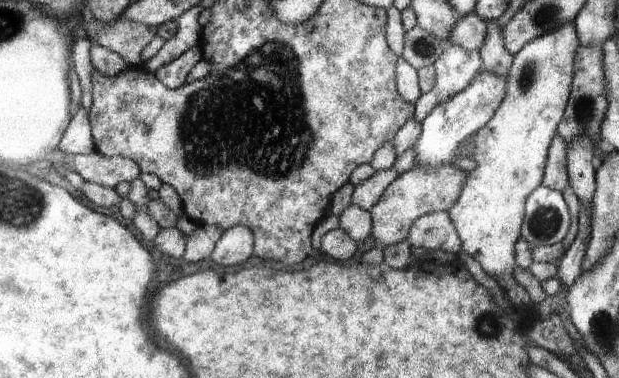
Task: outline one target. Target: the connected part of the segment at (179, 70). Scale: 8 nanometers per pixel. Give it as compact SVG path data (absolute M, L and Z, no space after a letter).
M193 46L191 49L187 49L181 57L160 67L154 74L165 87L177 89L185 81L188 81L191 68L203 57L206 57L206 55L202 52L201 46Z

